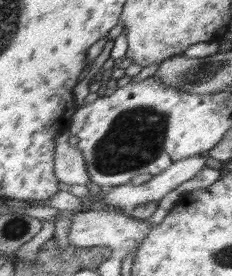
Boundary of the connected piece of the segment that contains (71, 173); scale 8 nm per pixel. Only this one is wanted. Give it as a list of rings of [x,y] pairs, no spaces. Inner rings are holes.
[[[66,129],[55,136],[53,167],[56,178],[64,184],[88,184],[91,182],[81,150],[68,143],[71,132]]]

